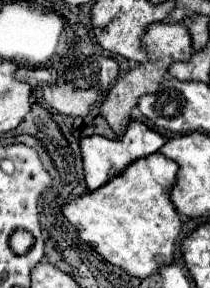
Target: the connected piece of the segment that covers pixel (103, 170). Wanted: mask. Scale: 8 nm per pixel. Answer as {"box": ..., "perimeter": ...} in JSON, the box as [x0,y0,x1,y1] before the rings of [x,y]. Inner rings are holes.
{"box":[79,121,165,191],"perimeter":[[[141,121],[129,123],[129,127],[125,129],[123,137],[119,137],[119,139],[107,139],[107,137],[101,137],[101,135],[83,137],[83,139],[79,141],[79,145],[81,145],[83,173],[85,173],[87,189],[89,189],[89,191],[99,189],[99,187],[105,185],[111,177],[115,177],[117,173],[121,173],[123,167],[127,167],[131,161],[135,161],[135,159],[139,159],[139,157],[145,157],[145,155],[151,155],[151,153],[157,153],[163,143],[165,143],[165,139],[163,139],[157,131],[153,131],[153,129],[149,129],[145,123],[141,123]]]}

